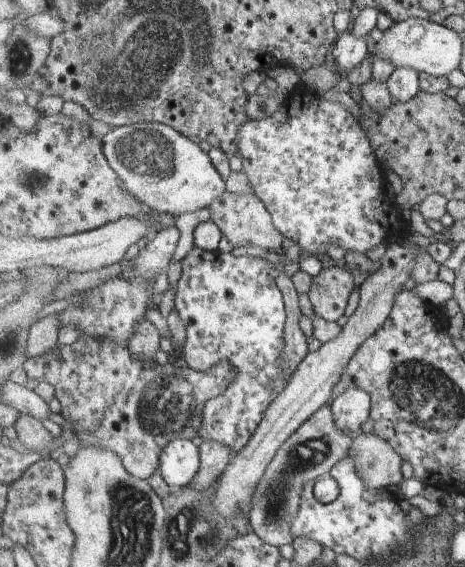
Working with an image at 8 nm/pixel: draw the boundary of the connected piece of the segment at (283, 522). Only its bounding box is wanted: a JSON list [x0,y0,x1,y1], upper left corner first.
[249,403,353,547]

